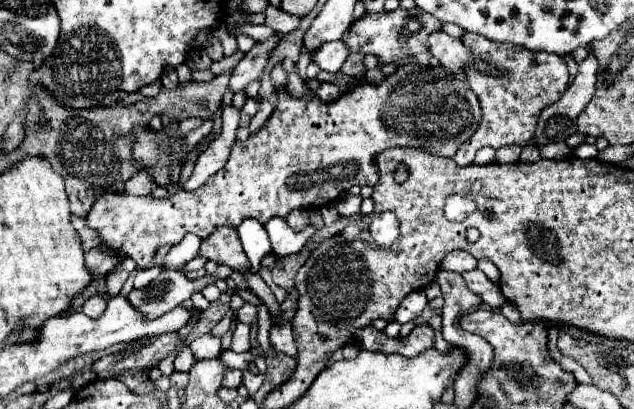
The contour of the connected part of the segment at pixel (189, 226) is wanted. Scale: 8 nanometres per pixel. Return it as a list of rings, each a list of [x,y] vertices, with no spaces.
[[[415,63],[401,65],[395,75],[385,77],[381,83],[371,85],[371,83],[365,83],[365,81],[363,81],[363,83],[359,83],[357,87],[353,87],[353,91],[343,93],[337,101],[331,101],[331,103],[325,103],[325,101],[321,101],[321,99],[315,97],[315,95],[311,95],[311,99],[295,99],[295,97],[291,97],[291,95],[285,91],[285,87],[283,87],[283,85],[285,85],[285,77],[287,77],[287,73],[283,71],[281,65],[277,65],[277,67],[271,71],[271,81],[277,85],[277,107],[275,107],[275,113],[269,117],[269,121],[267,121],[255,135],[251,135],[251,137],[245,139],[245,141],[237,141],[237,143],[233,145],[233,149],[231,149],[231,155],[229,155],[229,161],[225,163],[225,167],[219,169],[215,175],[211,175],[211,177],[207,179],[207,183],[201,185],[197,191],[193,191],[193,193],[179,191],[179,193],[175,193],[175,195],[171,195],[171,197],[165,197],[165,199],[155,199],[155,197],[151,197],[151,195],[147,195],[147,197],[135,197],[135,195],[127,195],[127,193],[105,193],[105,195],[101,195],[101,197],[97,199],[97,203],[93,205],[93,209],[91,209],[89,215],[87,215],[85,223],[101,233],[101,239],[103,239],[105,245],[109,245],[109,247],[113,247],[113,249],[117,249],[117,251],[127,253],[139,267],[145,269],[145,267],[151,265],[151,259],[153,259],[157,247],[161,247],[161,245],[165,245],[165,243],[167,243],[167,245],[175,245],[175,243],[179,243],[187,233],[195,233],[195,235],[199,235],[201,239],[205,239],[207,235],[211,235],[211,231],[213,231],[215,227],[225,227],[225,225],[227,225],[227,227],[235,227],[235,229],[237,229],[243,219],[257,219],[261,225],[265,225],[265,223],[267,223],[269,219],[273,219],[273,217],[287,217],[293,209],[303,209],[303,207],[319,205],[319,203],[321,203],[321,205],[327,205],[327,203],[335,201],[341,193],[347,193],[351,185],[361,185],[361,187],[363,187],[363,185],[371,185],[371,187],[373,187],[373,185],[379,181],[379,167],[375,167],[375,159],[377,159],[379,153],[383,153],[383,151],[389,149],[389,147],[411,145],[411,147],[423,149],[423,151],[427,151],[427,153],[435,153],[435,155],[439,155],[439,157],[451,157],[451,159],[453,159],[455,151],[477,131],[477,127],[479,127],[479,123],[481,123],[479,99],[477,99],[477,95],[467,87],[465,77],[463,77],[461,73],[447,71],[447,69],[441,67],[441,65],[439,65],[439,67],[421,67],[421,65],[415,65]]]

